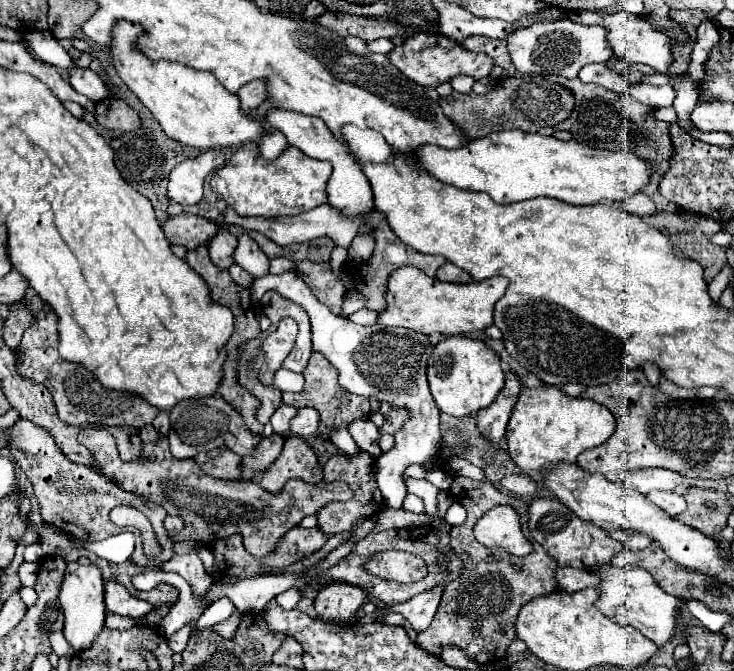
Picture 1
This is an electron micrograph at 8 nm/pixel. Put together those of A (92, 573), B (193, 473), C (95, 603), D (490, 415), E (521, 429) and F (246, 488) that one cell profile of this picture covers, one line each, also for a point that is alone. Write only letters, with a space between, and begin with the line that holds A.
A C
B F
D
E

